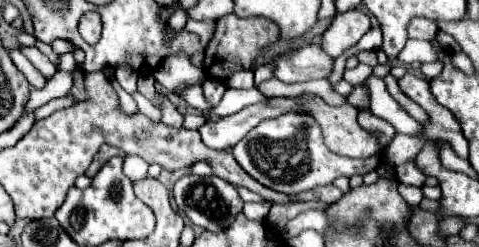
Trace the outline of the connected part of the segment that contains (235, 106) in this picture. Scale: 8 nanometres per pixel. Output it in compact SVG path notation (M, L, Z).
M226 88L222 100L218 106L214 106L210 114L204 116L206 120L214 120L214 118L224 118L230 114L240 112L242 108L256 104L256 102L264 102L266 96L258 90L258 88L250 88L250 90L234 90L234 88Z

